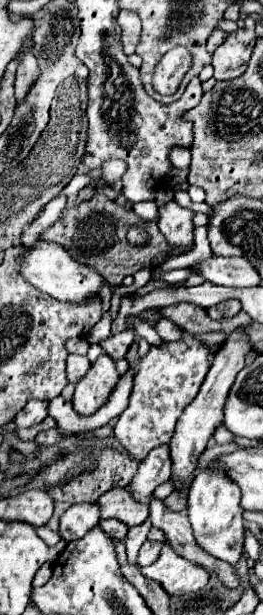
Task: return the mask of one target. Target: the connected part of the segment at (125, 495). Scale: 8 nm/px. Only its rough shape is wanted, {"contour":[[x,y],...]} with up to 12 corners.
{"contour":[[110,489],[100,503],[102,519],[114,517],[128,527],[148,517],[148,505],[130,491]]}

